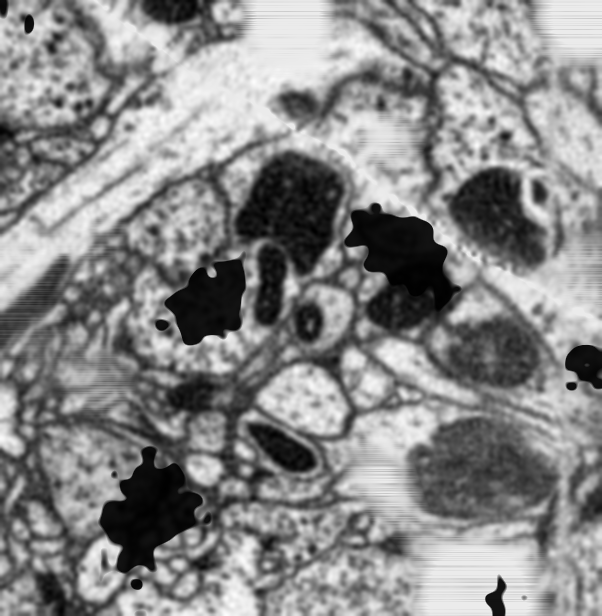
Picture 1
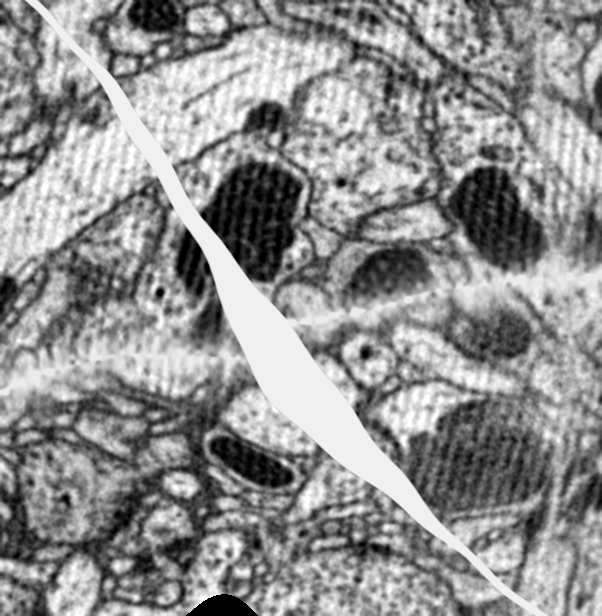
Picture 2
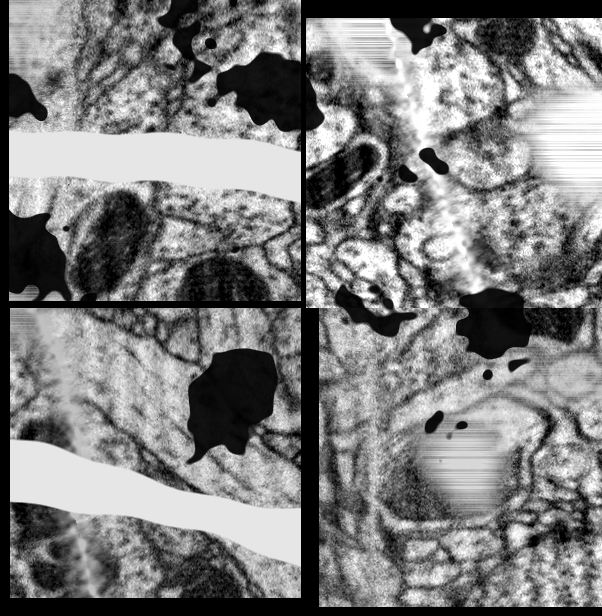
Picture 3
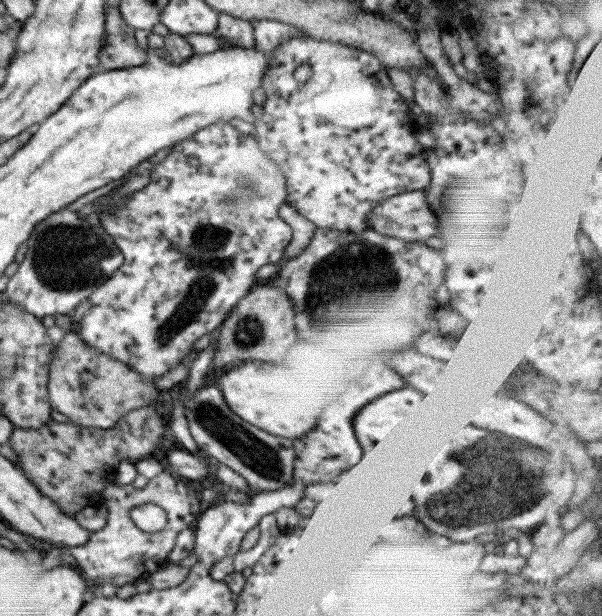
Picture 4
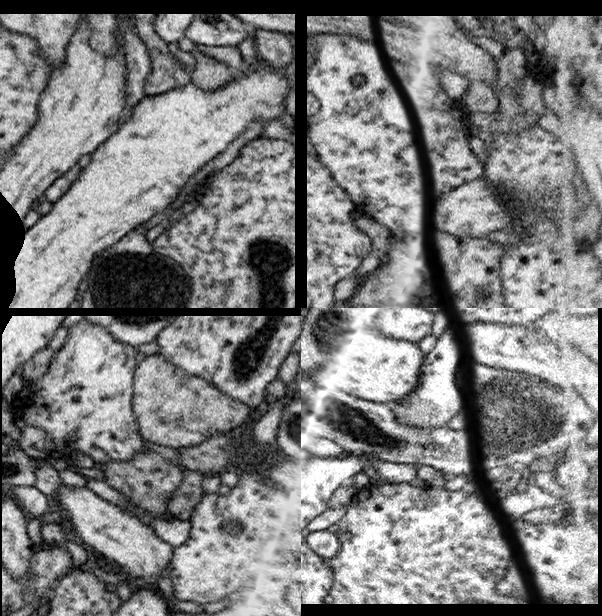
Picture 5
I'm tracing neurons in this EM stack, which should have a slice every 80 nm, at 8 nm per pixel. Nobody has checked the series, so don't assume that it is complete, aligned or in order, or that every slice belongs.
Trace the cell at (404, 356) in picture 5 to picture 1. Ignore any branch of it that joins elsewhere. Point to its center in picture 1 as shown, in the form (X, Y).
(304, 396)

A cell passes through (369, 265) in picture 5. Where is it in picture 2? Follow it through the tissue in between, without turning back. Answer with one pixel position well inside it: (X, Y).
(325, 241)

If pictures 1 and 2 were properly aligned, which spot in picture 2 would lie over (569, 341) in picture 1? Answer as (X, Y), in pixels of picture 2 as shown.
(573, 314)

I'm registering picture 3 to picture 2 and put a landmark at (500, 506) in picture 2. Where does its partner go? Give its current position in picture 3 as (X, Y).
(427, 520)

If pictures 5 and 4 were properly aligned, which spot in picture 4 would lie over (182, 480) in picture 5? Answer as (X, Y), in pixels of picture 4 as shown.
(99, 462)

